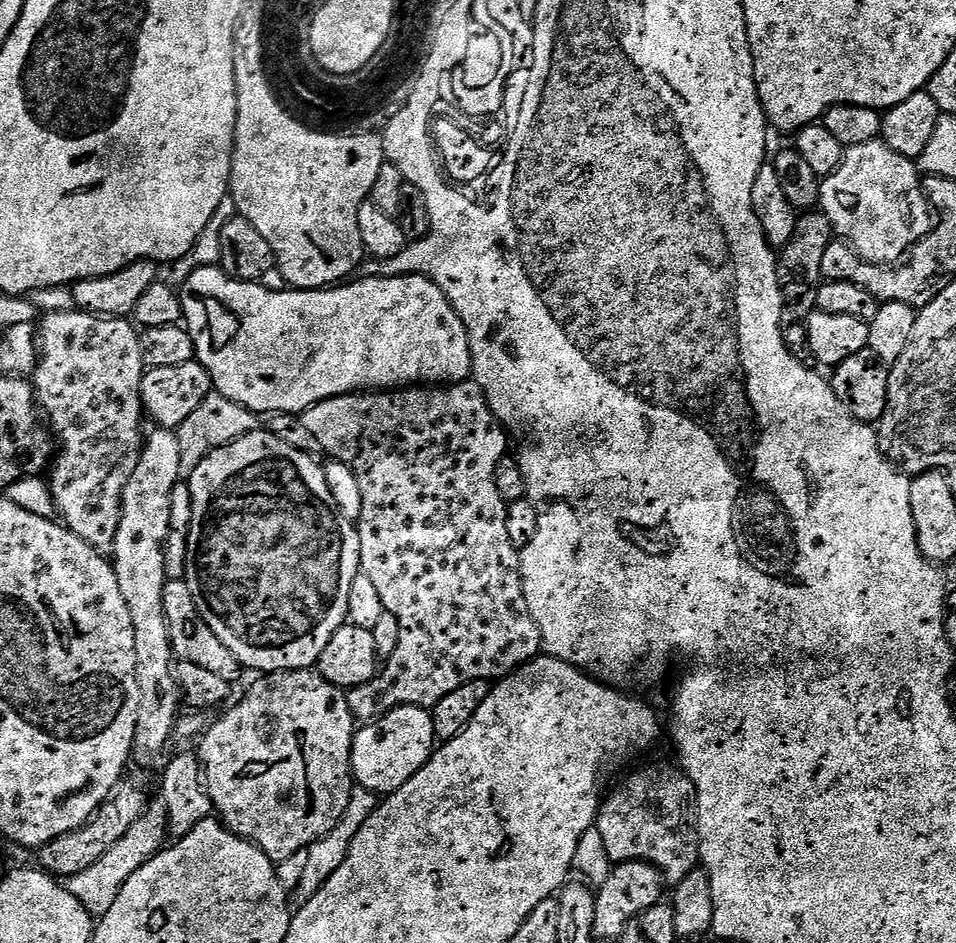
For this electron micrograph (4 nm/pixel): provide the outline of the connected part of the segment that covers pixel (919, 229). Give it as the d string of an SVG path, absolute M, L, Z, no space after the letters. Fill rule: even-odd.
M883 139L866 142L866 146L854 146L845 151L838 170L823 177L818 208L830 218L833 233L839 239L848 243L866 262L885 266L899 265L922 238L929 236L937 222L924 190L924 180L917 161L907 160L902 154L894 154L894 150L885 146Z

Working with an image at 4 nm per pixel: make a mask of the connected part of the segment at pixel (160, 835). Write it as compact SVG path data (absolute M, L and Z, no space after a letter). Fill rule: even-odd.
M159 798L153 800L153 804L151 801L145 807L138 822L134 822L134 826L130 826L130 830L126 830L126 834L122 838L118 838L118 842L114 842L114 846L110 846L110 850L106 850L106 854L102 854L102 858L98 858L98 862L94 862L94 866L90 866L90 870L67 877L66 886L70 890L70 894L74 894L74 898L78 898L78 902L82 902L82 906L86 906L86 910L93 918L104 916L106 910L110 910L110 906L114 906L118 894L122 894L122 886L126 886L130 874L142 870L142 866L146 866L146 862L150 862L150 858L157 856L169 843L170 833L166 806L164 801Z

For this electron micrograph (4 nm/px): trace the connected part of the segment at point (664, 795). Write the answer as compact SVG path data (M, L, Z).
M679 767L640 768L632 772L612 793L603 797L594 827L602 834L602 843L610 854L613 865L622 862L646 862L654 866L669 885L680 884L700 864L700 835L696 833L698 809L694 782Z

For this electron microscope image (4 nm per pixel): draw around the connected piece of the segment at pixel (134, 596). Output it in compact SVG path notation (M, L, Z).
M157 427L153 436L149 435L144 442L144 451L140 454L140 461L134 470L134 474L130 478L130 482L126 484L124 497L122 498L122 510L120 511L120 525L118 526L118 534L116 541L110 549L111 559L114 561L116 569L116 577L118 578L118 587L122 589L122 598L126 598L126 606L130 606L130 622L134 622L134 650L136 651L136 677L138 678L138 686L140 687L140 705L138 706L138 726L134 730L134 742L132 743L132 754L135 763L148 764L164 747L168 744L168 739L172 736L172 731L176 728L176 719L180 716L180 708L182 709L182 693L180 684L176 680L176 669L174 667L174 657L172 655L172 643L170 642L170 630L166 626L166 614L162 610L162 590L164 589L164 549L168 538L168 527L172 521L172 491L174 486L181 483L180 463L182 462L182 450L180 449L180 437L175 431L167 428Z

